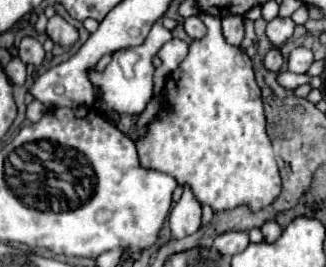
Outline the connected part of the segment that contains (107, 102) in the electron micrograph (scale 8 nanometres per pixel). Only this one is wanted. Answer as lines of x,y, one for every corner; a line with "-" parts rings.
157,22
145,44
143,46
137,46
137,48
131,48
129,50
129,56
135,56
133,60
133,70
131,68
123,68
117,54
113,54
113,60
111,64
103,70
103,72
93,72
93,88
97,88
101,92
101,112
119,112
119,114
141,114
147,106
147,102
153,98
153,64
151,64
151,58
159,52
159,48
171,40
171,32
167,28
163,28
161,22

